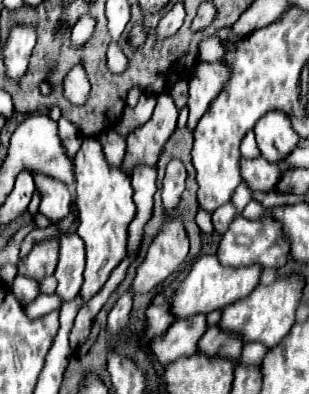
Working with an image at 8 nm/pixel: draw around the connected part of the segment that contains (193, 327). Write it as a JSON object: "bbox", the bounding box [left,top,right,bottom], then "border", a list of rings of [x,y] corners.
{"bbox":[151,314,207,364],"border":[[[195,314],[193,318],[179,318],[171,324],[165,336],[153,340],[151,350],[161,364],[175,362],[179,356],[199,352],[199,340],[207,332],[207,316]]]}

